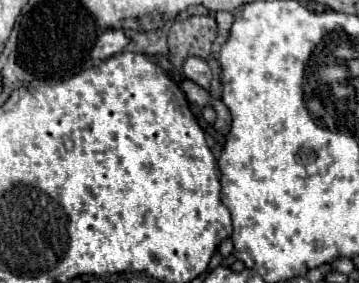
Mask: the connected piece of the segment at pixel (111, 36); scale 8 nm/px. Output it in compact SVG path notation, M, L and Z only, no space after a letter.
M108 29L108 31L104 31L104 33L96 39L96 43L94 43L94 47L92 47L92 59L108 59L108 57L112 57L114 53L122 51L128 41L130 41L130 39L126 37L124 31Z

